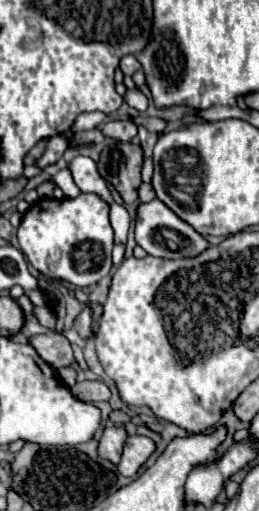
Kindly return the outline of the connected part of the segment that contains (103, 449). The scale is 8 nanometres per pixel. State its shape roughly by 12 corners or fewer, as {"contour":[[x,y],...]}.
{"contour":[[108,426],[98,442],[98,456],[118,464],[126,432]]}

